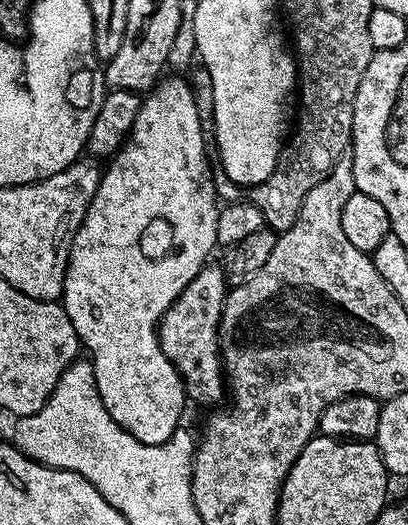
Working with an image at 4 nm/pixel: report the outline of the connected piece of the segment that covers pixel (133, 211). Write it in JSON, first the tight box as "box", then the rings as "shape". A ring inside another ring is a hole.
{"box":[60,78,220,445],"shape":[[[163,78],[143,98],[142,108],[140,113],[136,113],[136,125],[132,125],[130,136],[126,138],[122,148],[109,160],[108,166],[110,168],[107,171],[105,168],[101,172],[96,193],[92,197],[89,209],[86,210],[84,221],[72,241],[66,280],[64,281],[64,289],[60,300],[63,309],[68,313],[72,325],[76,329],[79,344],[85,350],[86,347],[90,350],[88,359],[94,365],[96,389],[104,401],[104,409],[108,409],[108,413],[112,417],[112,421],[116,421],[116,425],[123,427],[132,437],[136,437],[136,441],[140,441],[144,445],[166,443],[168,437],[172,437],[174,430],[183,422],[182,410],[185,409],[186,403],[188,404],[186,386],[183,385],[180,373],[174,368],[172,361],[168,361],[168,357],[160,345],[158,324],[162,322],[162,315],[173,305],[176,297],[180,297],[180,293],[186,288],[188,281],[192,281],[192,277],[196,277],[196,273],[200,273],[200,269],[207,266],[209,259],[206,258],[209,257],[210,250],[216,247],[218,243],[216,221],[218,220],[220,202],[218,203],[217,197],[214,196],[214,183],[210,180],[212,168],[206,163],[204,137],[202,136],[202,126],[200,125],[200,117],[194,100],[194,88],[190,86],[185,78],[170,78],[174,79]]]}

